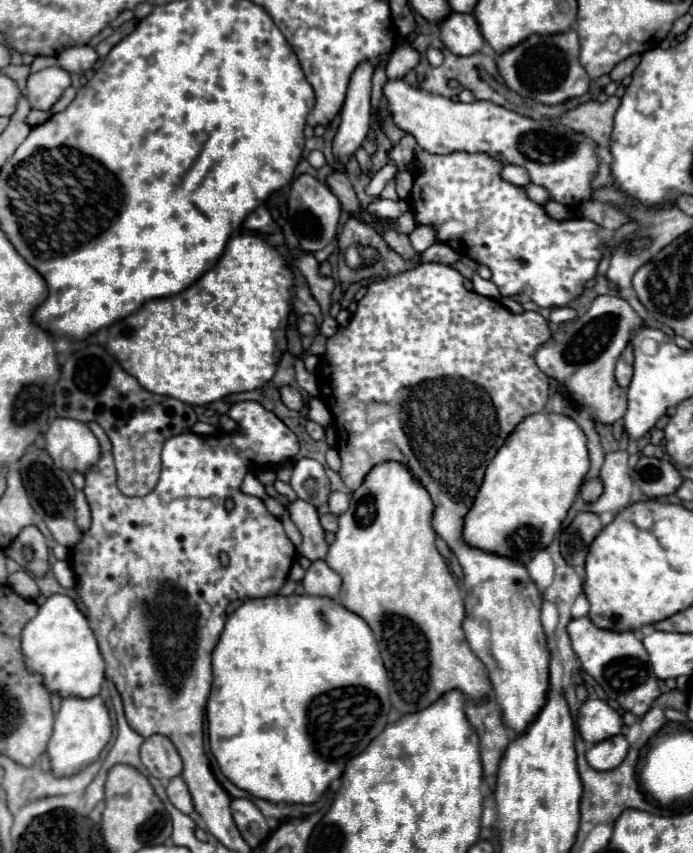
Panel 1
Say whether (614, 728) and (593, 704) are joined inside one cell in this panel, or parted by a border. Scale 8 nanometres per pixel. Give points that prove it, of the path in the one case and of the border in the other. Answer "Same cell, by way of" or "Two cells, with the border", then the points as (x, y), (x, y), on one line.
Same cell, by way of (604, 708)

